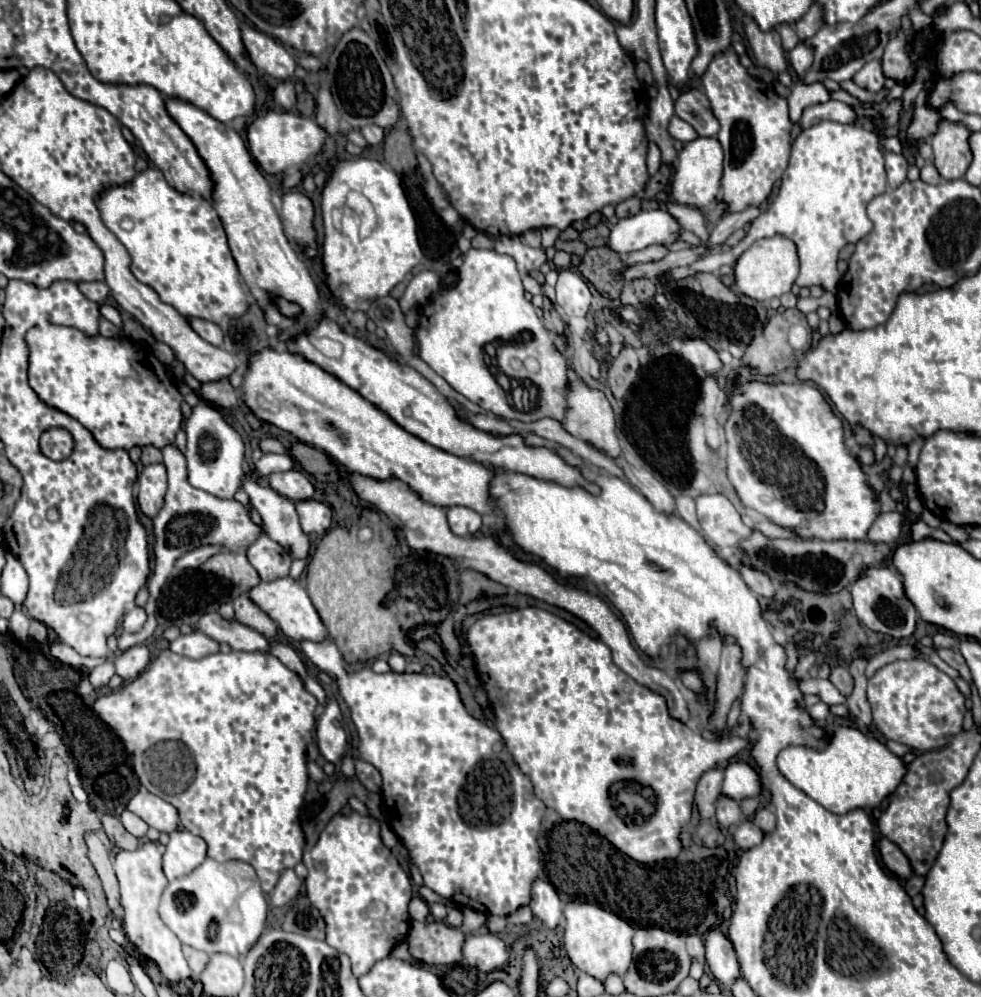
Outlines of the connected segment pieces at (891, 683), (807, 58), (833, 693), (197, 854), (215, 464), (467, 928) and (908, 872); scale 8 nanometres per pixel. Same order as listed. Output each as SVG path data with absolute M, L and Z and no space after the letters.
M916 657L910 661L894 661L884 665L868 679L868 703L876 729L892 741L912 747L914 751L932 751L944 745L950 737L962 731L964 695L956 683L928 659Z
M798 43L798 45L790 51L790 65L794 67L794 71L796 71L798 75L802 75L802 73L812 65L812 51L810 51L806 45Z
M804 677L800 681L800 689L802 693L814 693L818 695L824 703L828 705L838 705L838 703L844 703L844 697L840 695L840 691L828 681L828 679L812 679L812 677Z
M186 829L172 831L164 853L164 873L172 881L188 875L206 859L206 841Z
M200 401L188 419L186 425L188 445L186 445L186 463L188 463L188 483L220 499L234 499L236 491L242 487L244 471L244 441L242 437L224 421L224 415L210 403Z
M470 907L464 909L464 923L460 927L450 927L442 921L420 923L412 921L408 931L410 953L428 965L448 965L458 963L462 959L462 943L466 935L476 933L484 927L486 915L478 913Z
M882 837L880 839L880 855L882 855L882 861L886 863L886 867L896 873L900 879L910 879L914 875L912 867L910 867L910 859L906 859L904 851L896 845L896 843L890 843L890 839Z

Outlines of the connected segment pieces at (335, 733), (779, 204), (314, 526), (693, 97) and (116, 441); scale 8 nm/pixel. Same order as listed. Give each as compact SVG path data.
M328 701L324 713L316 725L316 743L326 761L338 763L346 751L346 731L342 727L342 713L339 704Z
M820 121L816 125L812 125L810 129L804 129L792 145L792 155L790 155L790 163L788 169L782 175L782 183L780 183L780 191L778 195L772 199L772 203L768 205L768 209L752 221L746 237L728 253L720 253L720 255L706 255L704 259L688 265L688 267L680 267L680 269L672 269L664 281L678 281L690 275L696 275L700 271L710 271L716 273L722 265L734 265L734 261L758 239L764 237L772 237L776 233L792 239L798 247L798 257L800 257L800 275L798 275L798 285L800 287L812 287L812 285L820 285L826 291L836 291L838 281L840 281L840 273L836 269L836 261L838 261L838 253L840 249L844 249L848 243L858 243L862 237L866 237L874 225L870 223L868 215L866 215L866 205L880 193L886 191L886 171L884 171L884 157L880 151L880 143L878 143L878 135L864 131L858 125L842 125L836 121Z
M300 501L296 503L296 511L300 515L300 523L302 523L302 531L306 535L324 535L332 523L332 511L326 503L322 501Z
M686 89L682 91L680 99L674 103L676 115L690 123L700 137L716 137L718 135L718 121L712 115L710 103L700 89Z
M38 325L26 333L26 343L30 349L30 369L28 379L30 387L38 393L42 401L48 405L68 413L76 421L80 421L88 431L92 431L94 439L106 449L130 449L134 445L154 445L162 449L166 443L174 441L176 431L180 429L182 413L180 403L182 395L174 387L166 365L162 365L148 345L134 343L126 337L106 339L86 337L82 331L60 325Z

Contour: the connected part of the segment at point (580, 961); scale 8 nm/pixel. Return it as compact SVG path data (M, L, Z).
M570 901L564 907L566 917L566 931L564 931L564 945L570 961L584 973L604 981L608 973L624 975L630 961L632 961L632 935L634 927L626 923L622 917L604 911L596 903L582 903Z

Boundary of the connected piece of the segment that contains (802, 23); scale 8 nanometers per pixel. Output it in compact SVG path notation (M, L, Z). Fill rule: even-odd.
M814 3L814 5L808 9L808 13L806 13L802 19L798 19L796 23L792 23L790 27L796 31L798 39L804 41L804 39L808 39L808 37L814 37L822 25L824 25L824 21L822 21L822 15L820 15L820 7Z

